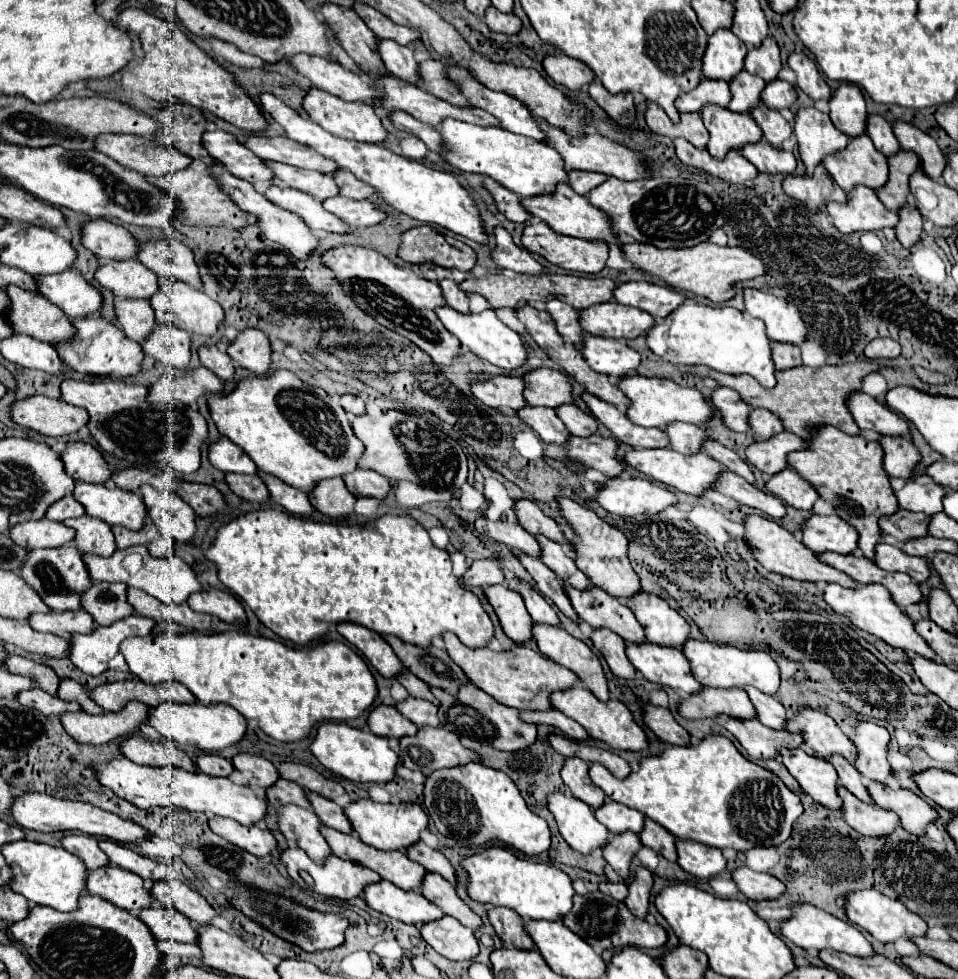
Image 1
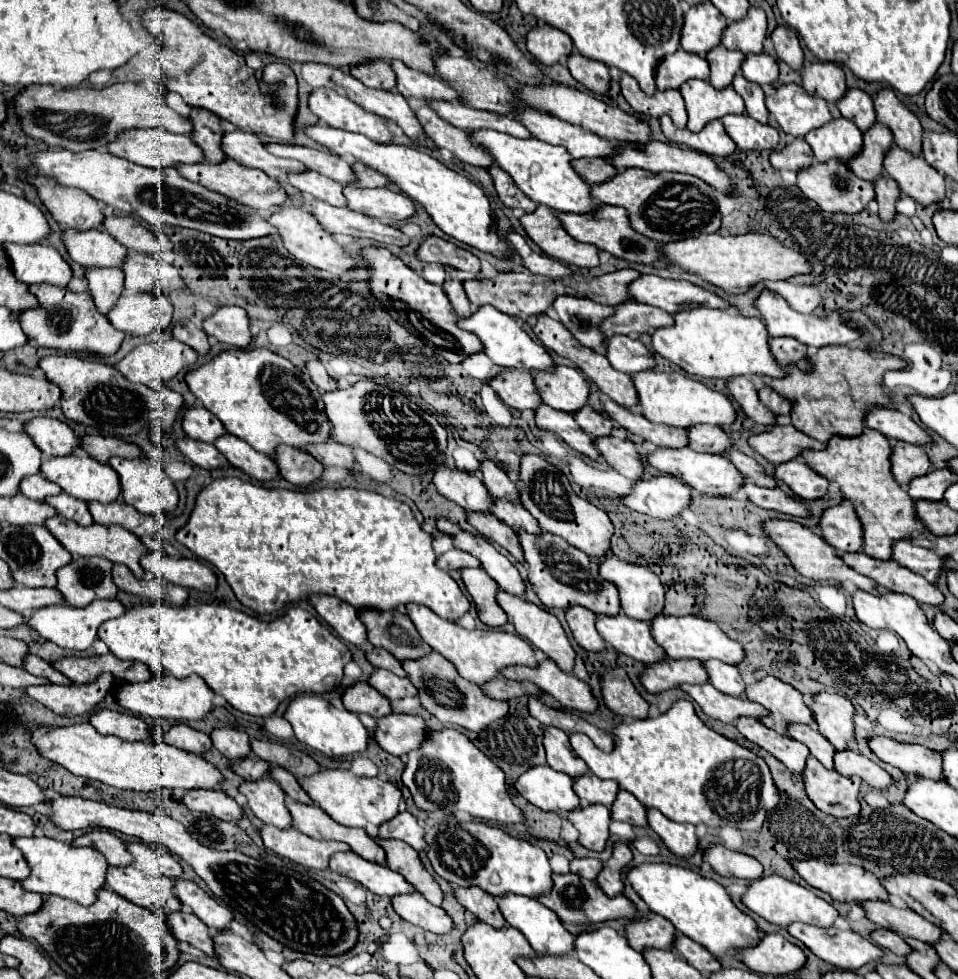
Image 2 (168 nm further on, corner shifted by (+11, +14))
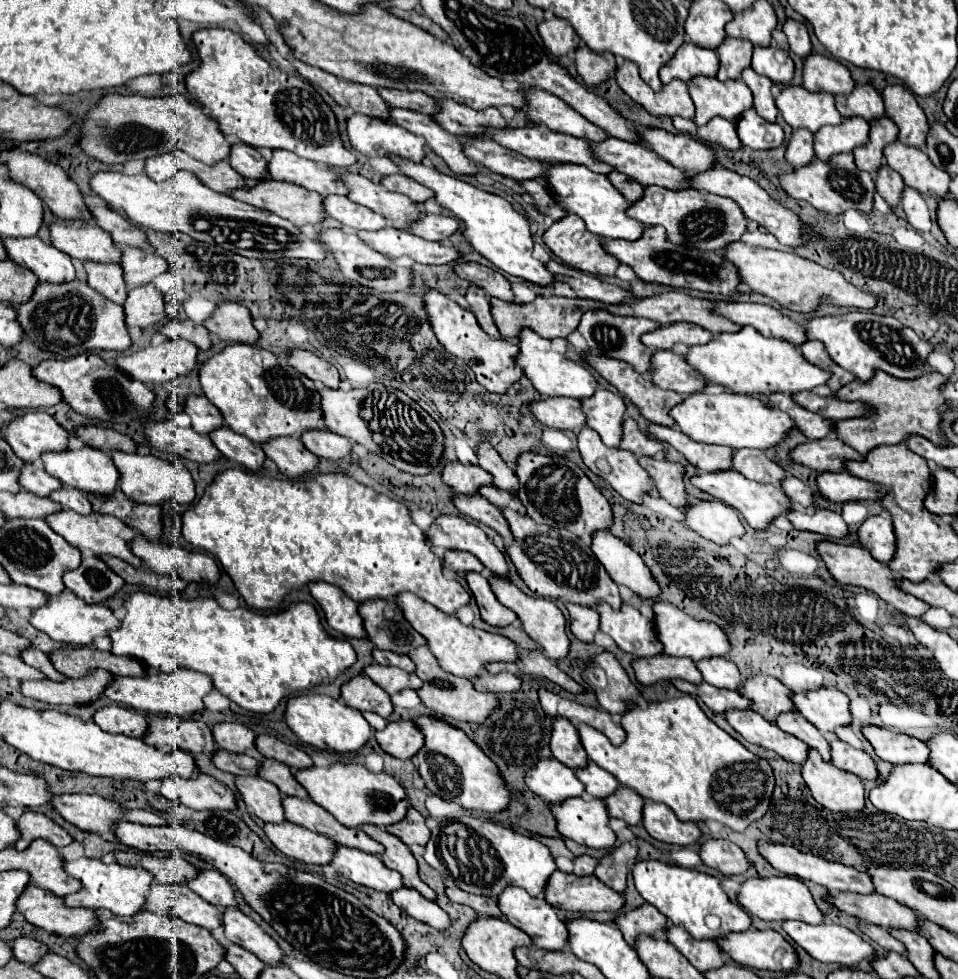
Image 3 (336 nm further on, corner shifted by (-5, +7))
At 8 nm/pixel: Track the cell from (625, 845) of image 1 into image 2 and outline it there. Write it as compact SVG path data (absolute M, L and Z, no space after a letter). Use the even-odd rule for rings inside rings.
M584 806L582 810L570 812L566 816L576 830L580 832L578 842L590 850L602 852L606 848L608 836L610 836L610 822L612 822L612 814L608 806Z

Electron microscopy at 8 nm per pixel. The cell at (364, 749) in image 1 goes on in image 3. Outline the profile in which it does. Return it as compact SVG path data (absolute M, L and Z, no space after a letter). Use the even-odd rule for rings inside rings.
M320 693L290 697L286 703L284 721L296 733L296 737L300 737L304 743L320 747L320 749L332 749L338 753L358 751L370 739L370 725L358 709L352 709L352 707L348 707L328 695L320 695Z

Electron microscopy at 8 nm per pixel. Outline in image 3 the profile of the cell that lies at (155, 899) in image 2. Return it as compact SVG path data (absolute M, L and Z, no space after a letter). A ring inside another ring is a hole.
M152 885L148 895L148 909L150 911L172 911L186 923L216 929L222 925L222 909L210 905L208 901L200 899L188 885Z

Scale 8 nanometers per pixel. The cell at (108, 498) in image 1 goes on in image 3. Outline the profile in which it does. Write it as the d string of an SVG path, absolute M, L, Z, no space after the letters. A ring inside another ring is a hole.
M82 447L66 449L66 453L44 453L40 457L46 471L62 481L62 485L76 487L84 493L110 495L118 487L120 473L108 453Z

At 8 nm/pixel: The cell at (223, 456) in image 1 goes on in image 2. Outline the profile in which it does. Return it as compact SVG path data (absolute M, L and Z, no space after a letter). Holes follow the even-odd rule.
M194 406L186 410L182 418L182 428L192 440L208 442L208 444L214 444L218 438L226 434L226 428L214 418L214 414L210 414L202 406Z

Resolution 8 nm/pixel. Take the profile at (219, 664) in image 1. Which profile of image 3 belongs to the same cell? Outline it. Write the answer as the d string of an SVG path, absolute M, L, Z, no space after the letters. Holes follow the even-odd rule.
M134 591L124 597L126 615L120 621L120 629L110 633L112 653L138 659L142 665L172 673L176 667L196 669L206 673L214 687L240 707L256 713L270 713L284 697L304 693L316 687L324 675L336 679L344 669L356 663L356 653L348 639L334 639L326 633L314 605L298 601L290 603L278 613L260 613L248 607L226 611L216 599L196 597L182 599L178 595L156 595L148 591Z

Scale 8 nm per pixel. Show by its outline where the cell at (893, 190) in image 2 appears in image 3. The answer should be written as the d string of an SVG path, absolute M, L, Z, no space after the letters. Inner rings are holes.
M886 163L878 169L874 183L876 183L876 193L880 193L890 207L896 207L896 205L900 203L900 199L902 199L902 189L904 189L904 181L902 181L902 177L900 177L894 169L890 169Z

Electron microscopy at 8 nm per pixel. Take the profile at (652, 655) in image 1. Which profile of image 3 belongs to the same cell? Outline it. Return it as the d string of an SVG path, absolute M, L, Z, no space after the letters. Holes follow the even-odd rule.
M598 601L596 611L600 613L600 631L610 635L622 651L632 653L634 657L652 657L662 653L652 619L646 619L638 609L622 605L616 611L608 603Z

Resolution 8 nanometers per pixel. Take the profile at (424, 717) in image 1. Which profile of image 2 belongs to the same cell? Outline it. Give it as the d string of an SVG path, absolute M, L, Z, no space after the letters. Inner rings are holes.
M376 670L370 680L370 686L374 686L380 694L384 694L388 700L400 700L406 696L418 696L418 690L412 686L408 678L400 678L388 670Z

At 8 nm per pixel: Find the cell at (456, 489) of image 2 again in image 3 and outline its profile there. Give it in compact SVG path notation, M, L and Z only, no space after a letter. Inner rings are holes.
M448 461L442 471L442 481L452 487L456 493L472 495L480 485L492 483L492 475L488 475L478 465L466 465L460 461Z

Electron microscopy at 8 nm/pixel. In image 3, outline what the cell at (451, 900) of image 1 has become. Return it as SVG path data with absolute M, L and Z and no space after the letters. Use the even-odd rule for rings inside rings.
M362 825L362 831L368 837L372 837L374 841L378 841L380 845L384 845L384 853L380 853L382 863L388 869L398 871L402 875L406 887L412 887L418 893L422 893L426 899L432 899L434 901L436 893L426 883L420 881L416 859L412 857L412 853L408 851L408 847L398 837L392 837L388 831L384 831L384 829L376 827L376 825Z

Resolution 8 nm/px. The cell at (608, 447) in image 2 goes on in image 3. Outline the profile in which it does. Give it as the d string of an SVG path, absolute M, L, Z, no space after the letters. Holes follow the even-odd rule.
M640 457L640 465L650 473L660 497L664 497L670 505L684 511L690 501L684 489L684 473L686 467L682 463L666 461L664 457Z

